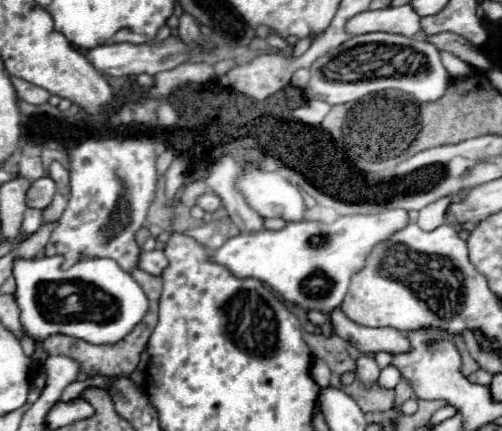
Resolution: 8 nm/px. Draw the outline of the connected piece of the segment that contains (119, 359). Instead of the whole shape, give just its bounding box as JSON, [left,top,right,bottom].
[44,269,160,377]

